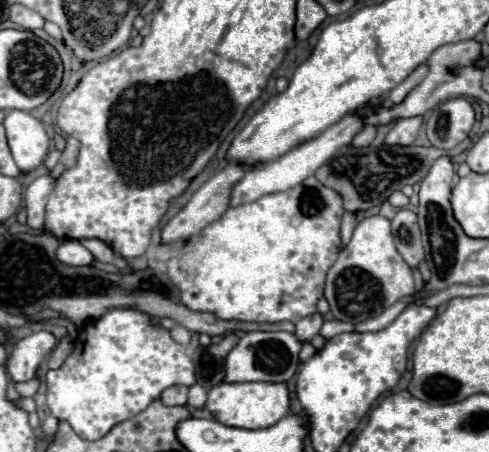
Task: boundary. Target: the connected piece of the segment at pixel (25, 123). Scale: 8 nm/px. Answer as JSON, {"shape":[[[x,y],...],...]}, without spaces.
{"shape":[[[9,110],[3,124],[15,164],[23,174],[35,172],[49,152],[49,136],[43,124],[21,110]]]}

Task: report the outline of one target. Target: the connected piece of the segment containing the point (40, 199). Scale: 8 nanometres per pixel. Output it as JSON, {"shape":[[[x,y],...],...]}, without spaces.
{"shape":[[[45,174],[45,176],[37,176],[25,190],[27,224],[35,230],[41,230],[45,224],[45,204],[53,186],[55,186],[55,178]]]}

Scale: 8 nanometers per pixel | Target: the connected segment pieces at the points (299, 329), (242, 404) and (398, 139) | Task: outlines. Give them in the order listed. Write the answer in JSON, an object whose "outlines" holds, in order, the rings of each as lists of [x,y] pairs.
{"outlines":[[[[321,314],[307,316],[307,318],[303,318],[303,320],[299,320],[299,322],[295,324],[295,336],[305,344],[305,342],[309,342],[313,336],[319,334],[321,326],[323,326]]],[[[217,384],[209,390],[207,410],[213,418],[233,428],[269,428],[289,414],[289,390],[285,384]]],[[[411,116],[401,118],[395,122],[391,132],[385,138],[385,144],[399,144],[399,146],[411,146],[417,138],[417,132],[423,124],[423,116]]]]}

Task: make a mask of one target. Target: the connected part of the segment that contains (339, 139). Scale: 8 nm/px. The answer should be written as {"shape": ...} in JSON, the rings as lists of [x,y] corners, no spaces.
{"shape":[[[351,112],[347,116],[343,116],[337,124],[333,124],[331,128],[327,128],[325,132],[321,132],[317,138],[297,146],[295,150],[287,152],[285,156],[273,160],[273,162],[267,162],[263,166],[257,166],[253,170],[247,170],[245,176],[231,188],[231,206],[239,206],[239,204],[245,204],[245,202],[255,202],[259,200],[261,196],[267,196],[267,194],[275,194],[275,192],[283,192],[283,190],[289,190],[297,184],[301,184],[307,176],[315,174],[315,170],[325,164],[325,160],[329,160],[329,156],[333,156],[333,152],[337,152],[337,148],[341,146],[347,146],[351,144],[351,140],[365,128],[365,122],[361,118],[359,112]]]}

